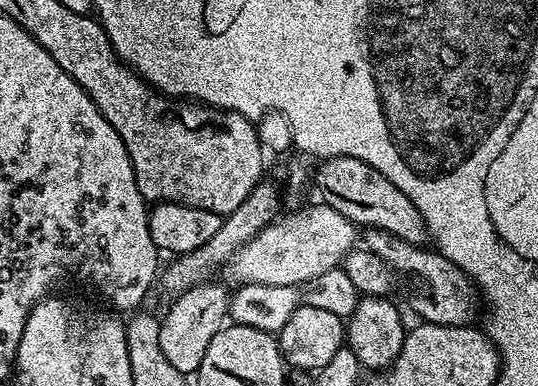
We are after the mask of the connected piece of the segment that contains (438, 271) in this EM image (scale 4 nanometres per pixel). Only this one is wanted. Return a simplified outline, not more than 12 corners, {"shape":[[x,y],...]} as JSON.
{"shape":[[370,228],[364,247],[406,279],[419,321],[466,326],[468,274],[437,250]]}

